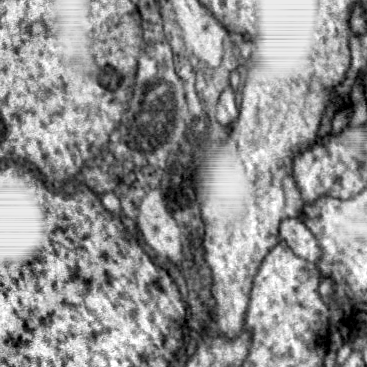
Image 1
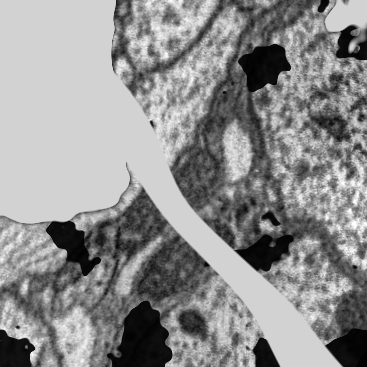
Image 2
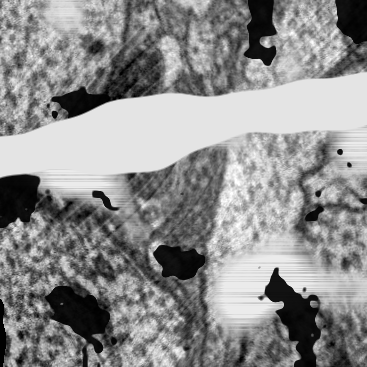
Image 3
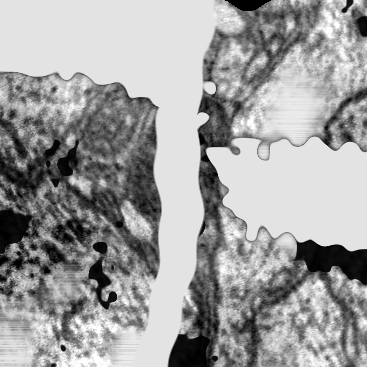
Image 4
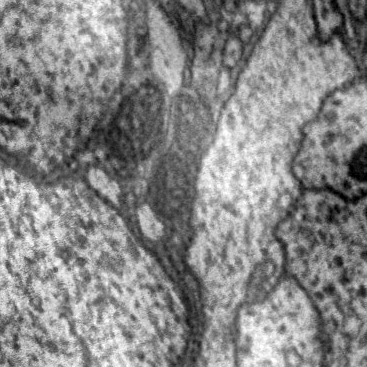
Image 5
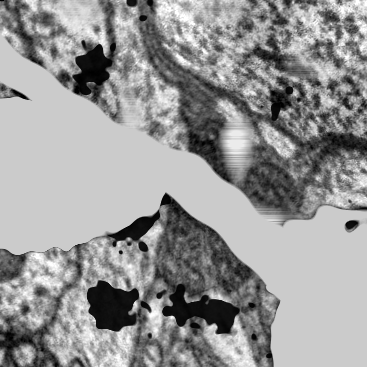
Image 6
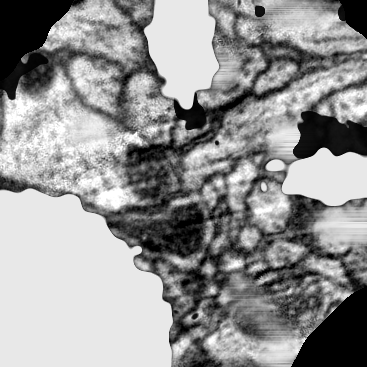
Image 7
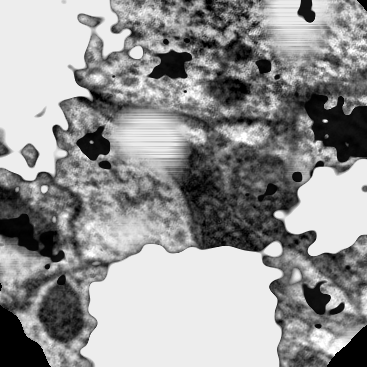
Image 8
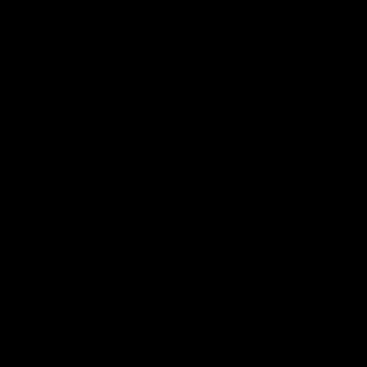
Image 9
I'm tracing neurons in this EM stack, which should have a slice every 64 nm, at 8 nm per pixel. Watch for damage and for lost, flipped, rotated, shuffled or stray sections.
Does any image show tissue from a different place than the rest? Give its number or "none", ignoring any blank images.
7

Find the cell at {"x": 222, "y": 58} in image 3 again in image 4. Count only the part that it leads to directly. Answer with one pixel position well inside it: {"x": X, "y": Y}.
{"x": 258, "y": 65}

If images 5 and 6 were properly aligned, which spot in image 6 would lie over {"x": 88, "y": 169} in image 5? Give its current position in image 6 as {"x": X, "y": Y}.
{"x": 295, "y": 151}

